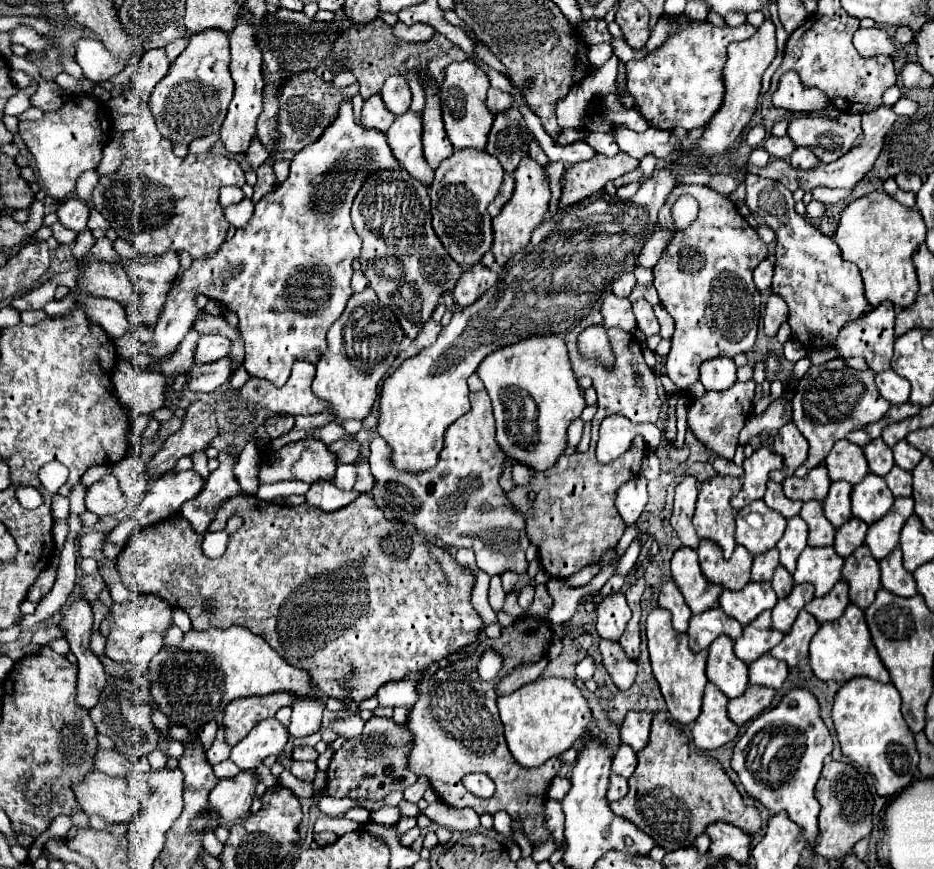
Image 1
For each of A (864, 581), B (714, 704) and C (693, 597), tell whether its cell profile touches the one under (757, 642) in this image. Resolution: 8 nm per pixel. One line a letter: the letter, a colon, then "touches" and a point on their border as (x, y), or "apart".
A: apart
B: apart
C: apart

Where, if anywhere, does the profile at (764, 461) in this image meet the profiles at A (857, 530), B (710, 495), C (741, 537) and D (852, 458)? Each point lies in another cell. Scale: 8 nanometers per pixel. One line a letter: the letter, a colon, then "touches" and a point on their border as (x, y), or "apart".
A: apart
B: touches (735, 495)
C: touches (748, 504)
D: apart

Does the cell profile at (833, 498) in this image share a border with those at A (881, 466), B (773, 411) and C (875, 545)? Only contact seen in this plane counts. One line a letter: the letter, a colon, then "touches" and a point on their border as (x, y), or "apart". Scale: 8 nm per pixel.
A: apart
B: apart
C: apart

